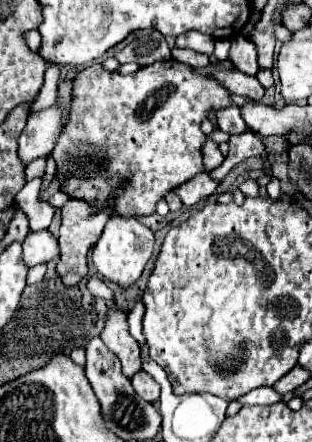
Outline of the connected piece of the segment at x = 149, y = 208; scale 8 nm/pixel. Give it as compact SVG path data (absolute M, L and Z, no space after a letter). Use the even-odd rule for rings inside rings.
M178 60L156 62L138 68L128 76L106 72L98 62L90 64L80 70L74 80L70 120L52 152L58 166L56 176L62 184L60 190L70 198L82 198L88 202L104 202L112 192L116 196L114 214L152 214L158 200L204 170L202 142L206 142L206 136L202 134L200 124L208 120L210 112L218 112L228 106L232 106L232 94L216 78L198 74L192 66ZM124 178L128 178L128 188L116 190Z

